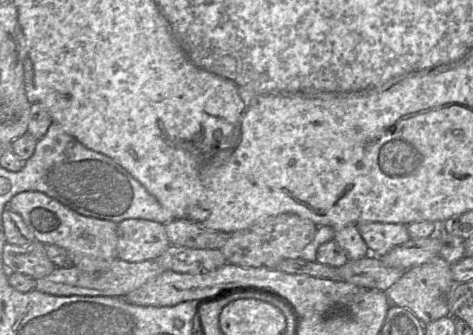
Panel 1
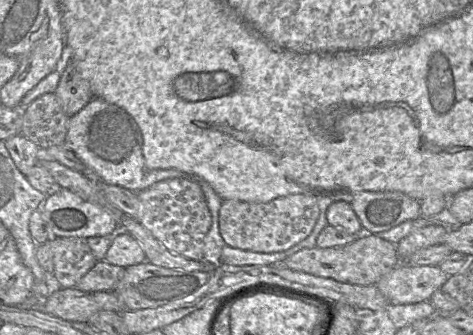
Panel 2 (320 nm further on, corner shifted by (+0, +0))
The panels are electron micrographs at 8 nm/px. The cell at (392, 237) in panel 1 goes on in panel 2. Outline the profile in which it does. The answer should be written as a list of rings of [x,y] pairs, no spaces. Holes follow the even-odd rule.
[[[362,191],[352,194],[350,203],[359,218],[364,233],[378,234],[407,221],[420,217],[420,202],[398,191]]]

